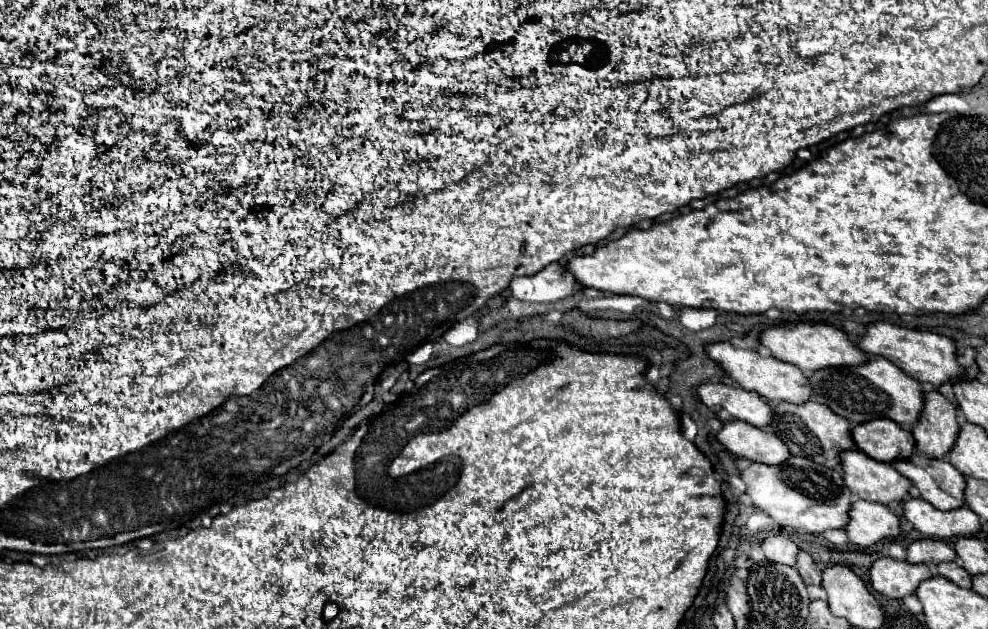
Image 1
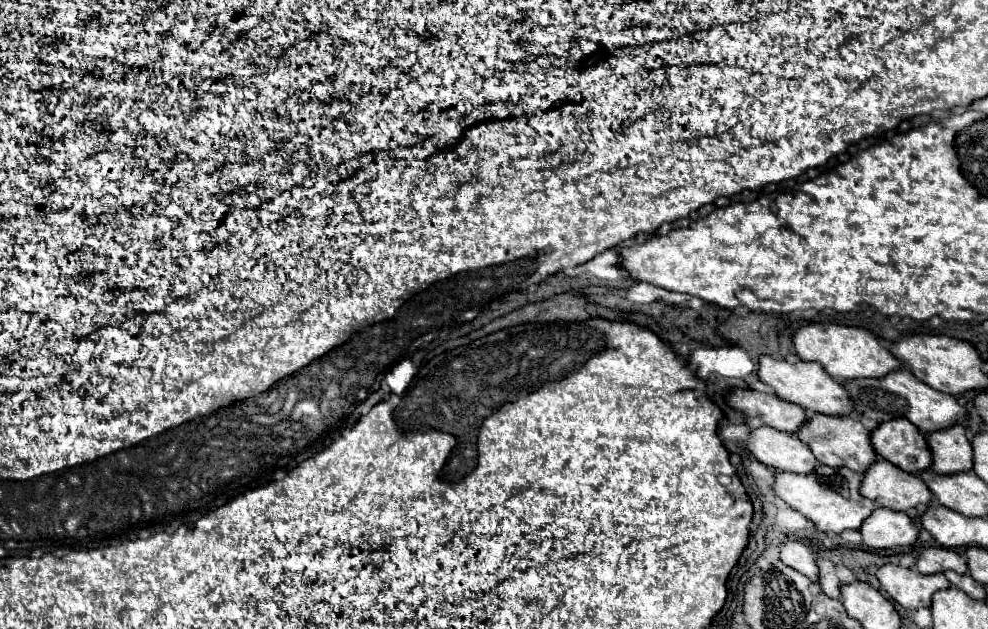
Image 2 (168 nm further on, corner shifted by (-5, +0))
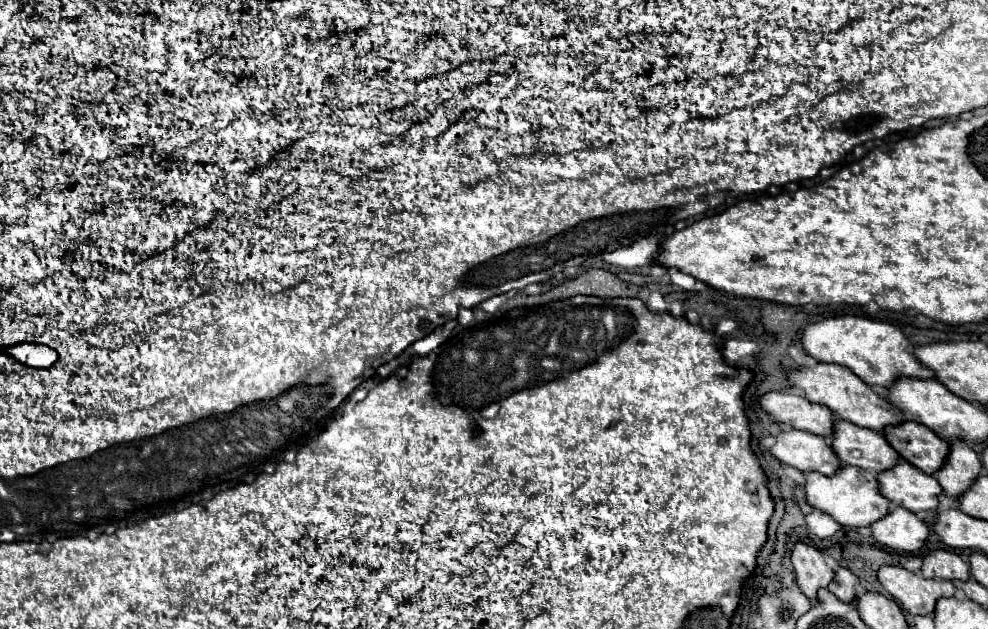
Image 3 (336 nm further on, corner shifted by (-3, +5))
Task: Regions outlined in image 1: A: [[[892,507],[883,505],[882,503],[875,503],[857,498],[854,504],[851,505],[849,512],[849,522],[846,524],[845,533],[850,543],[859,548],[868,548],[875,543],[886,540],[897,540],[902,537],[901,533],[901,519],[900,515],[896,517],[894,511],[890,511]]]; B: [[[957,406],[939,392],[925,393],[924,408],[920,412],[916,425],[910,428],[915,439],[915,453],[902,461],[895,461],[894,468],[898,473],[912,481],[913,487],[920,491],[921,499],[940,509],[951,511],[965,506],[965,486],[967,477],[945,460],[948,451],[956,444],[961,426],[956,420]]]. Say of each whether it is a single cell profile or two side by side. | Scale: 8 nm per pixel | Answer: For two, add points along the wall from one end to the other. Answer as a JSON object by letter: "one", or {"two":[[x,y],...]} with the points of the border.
{"A":"one","B":{"two":[[916,451],[923,452],[929,457],[944,458]]}}

